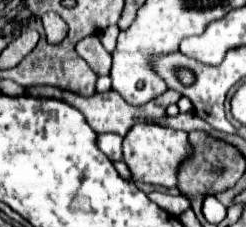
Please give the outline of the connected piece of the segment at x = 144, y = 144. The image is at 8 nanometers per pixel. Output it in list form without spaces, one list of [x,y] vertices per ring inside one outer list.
[[[138,123],[124,137],[124,161],[132,171],[134,181],[144,181],[162,187],[176,187],[180,165],[192,155],[192,145],[188,141],[188,133],[176,131],[170,127],[160,127],[154,123]]]

